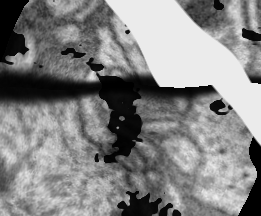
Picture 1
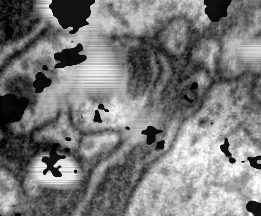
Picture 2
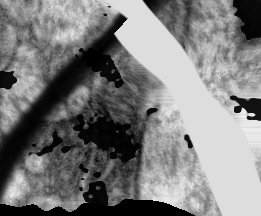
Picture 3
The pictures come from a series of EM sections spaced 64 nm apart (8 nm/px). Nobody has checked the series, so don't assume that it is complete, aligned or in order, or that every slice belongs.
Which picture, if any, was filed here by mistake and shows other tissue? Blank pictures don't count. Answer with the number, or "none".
none

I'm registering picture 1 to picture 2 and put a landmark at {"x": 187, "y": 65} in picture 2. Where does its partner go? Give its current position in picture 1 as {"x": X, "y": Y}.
{"x": 150, "y": 149}

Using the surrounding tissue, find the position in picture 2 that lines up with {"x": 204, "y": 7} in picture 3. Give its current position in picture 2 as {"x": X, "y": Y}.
{"x": 218, "y": 98}

